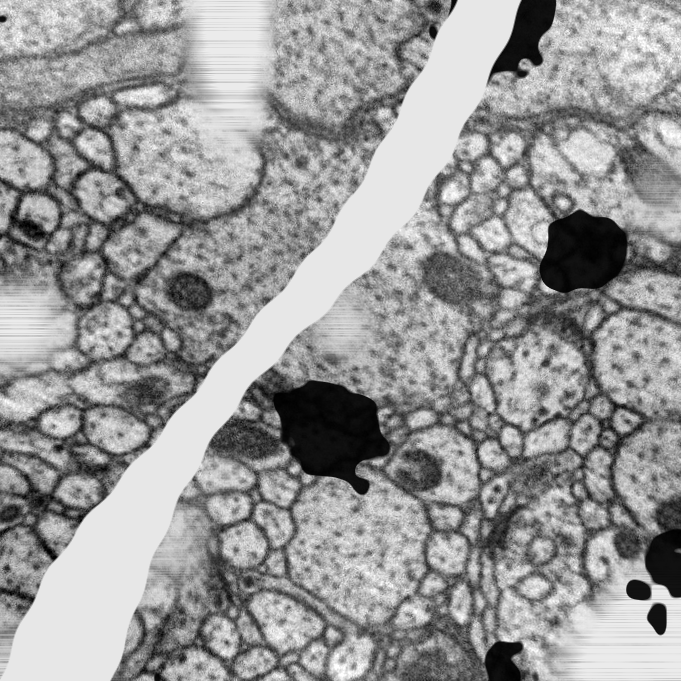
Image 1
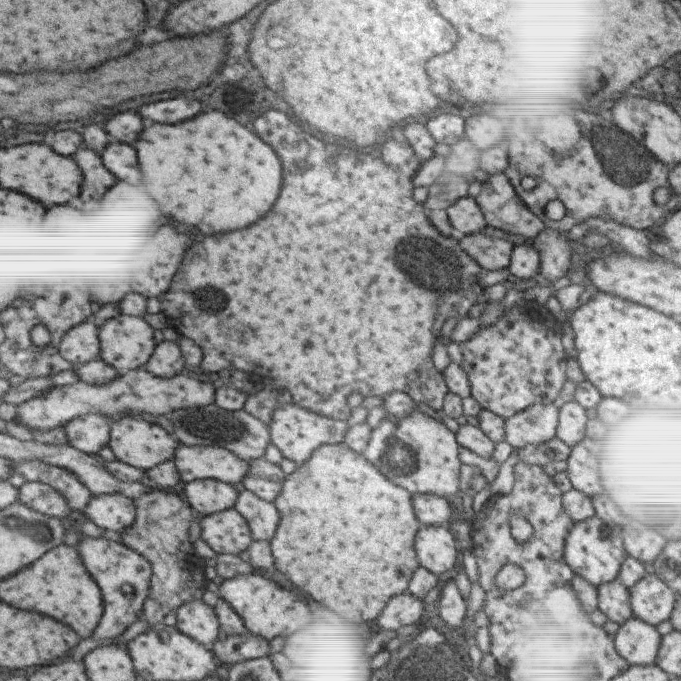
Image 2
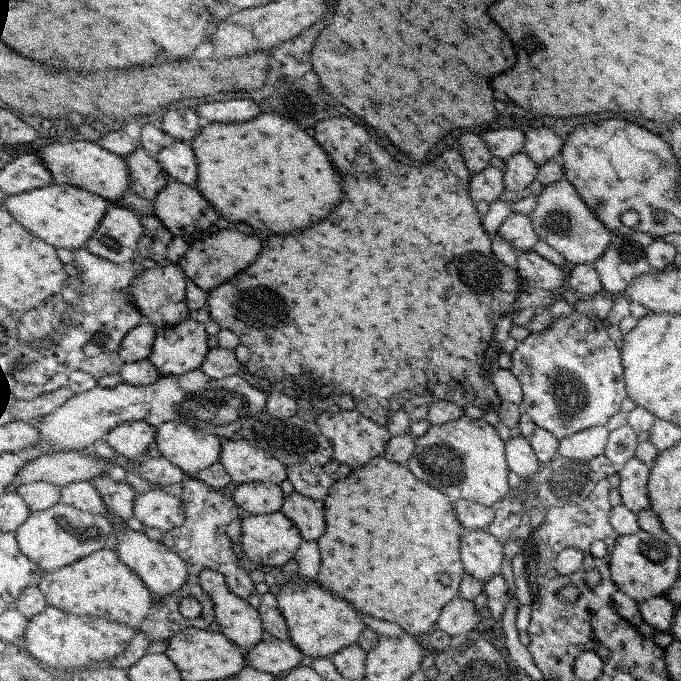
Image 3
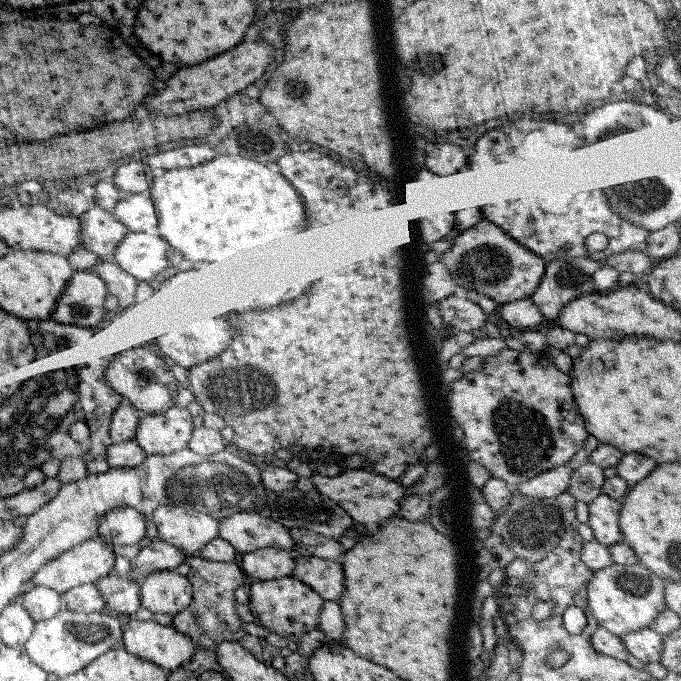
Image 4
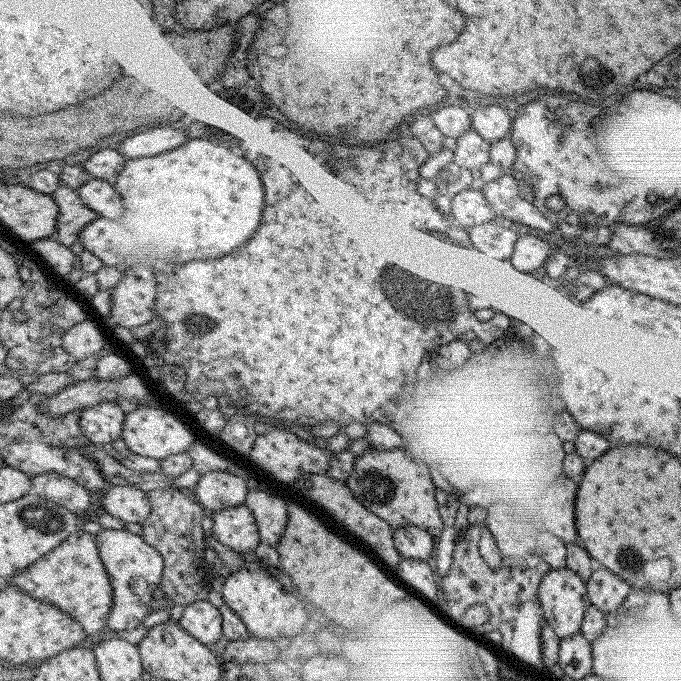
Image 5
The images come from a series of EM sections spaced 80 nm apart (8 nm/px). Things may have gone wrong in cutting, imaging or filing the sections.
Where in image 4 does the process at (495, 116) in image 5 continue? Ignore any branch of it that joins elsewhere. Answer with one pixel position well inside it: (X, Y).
(444, 159)

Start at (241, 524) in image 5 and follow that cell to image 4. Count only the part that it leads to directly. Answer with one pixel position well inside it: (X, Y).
(285, 607)

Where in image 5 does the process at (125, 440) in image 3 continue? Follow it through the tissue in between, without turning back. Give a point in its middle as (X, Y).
(103, 424)

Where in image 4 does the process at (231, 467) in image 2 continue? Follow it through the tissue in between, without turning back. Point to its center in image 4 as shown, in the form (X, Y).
(248, 531)

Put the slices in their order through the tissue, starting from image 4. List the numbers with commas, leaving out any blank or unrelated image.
4, 3, 1, 2, 5

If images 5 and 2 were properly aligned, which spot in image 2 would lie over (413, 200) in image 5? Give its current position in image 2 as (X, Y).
(411, 207)

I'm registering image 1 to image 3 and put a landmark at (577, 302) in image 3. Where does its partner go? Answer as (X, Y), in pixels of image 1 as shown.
(545, 302)

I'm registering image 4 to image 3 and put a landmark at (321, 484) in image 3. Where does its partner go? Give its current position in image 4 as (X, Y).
(336, 548)

